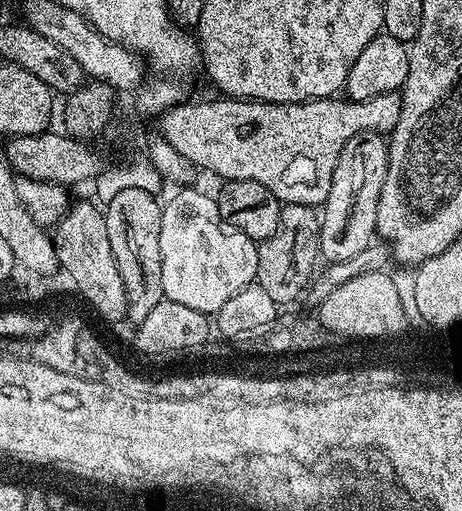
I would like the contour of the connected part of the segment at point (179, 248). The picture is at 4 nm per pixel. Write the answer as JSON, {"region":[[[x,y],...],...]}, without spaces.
{"region":[[[184,186],[162,204],[162,290],[164,299],[190,306],[205,314],[222,310],[234,294],[246,290],[246,286],[256,283],[258,274],[258,244],[242,230],[232,228],[222,218],[220,206],[215,195],[207,196],[193,186]]]}

